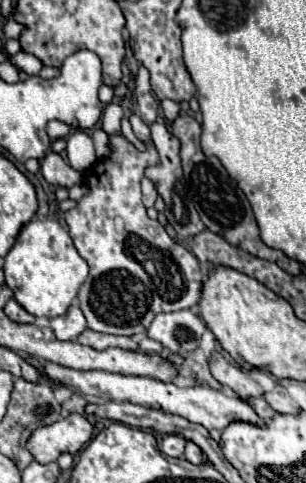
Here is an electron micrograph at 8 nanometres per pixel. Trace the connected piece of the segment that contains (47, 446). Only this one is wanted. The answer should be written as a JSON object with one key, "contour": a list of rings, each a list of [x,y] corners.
{"contour":[[[71,413],[53,425],[37,427],[27,441],[27,449],[37,463],[51,463],[57,461],[61,453],[75,455],[91,439],[91,435],[93,425],[85,419],[85,415]]]}

